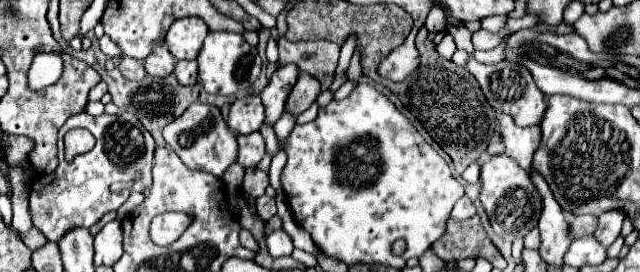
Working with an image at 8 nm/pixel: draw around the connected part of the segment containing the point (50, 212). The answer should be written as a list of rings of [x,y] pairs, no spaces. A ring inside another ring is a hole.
[[[79,113],[69,117],[59,131],[59,167],[51,175],[39,175],[31,183],[29,211],[33,217],[33,225],[39,231],[43,231],[43,235],[49,241],[59,241],[59,237],[63,237],[69,229],[75,227],[89,229],[105,213],[119,209],[129,199],[131,191],[141,193],[145,187],[151,185],[153,151],[155,151],[153,137],[131,113],[99,117]],[[75,127],[89,129],[97,143],[91,151],[75,157],[73,161],[65,161],[63,137],[67,131]],[[137,173],[141,173],[139,179],[135,179]]]

